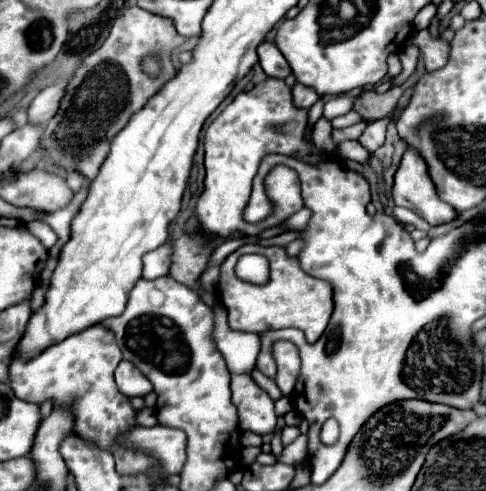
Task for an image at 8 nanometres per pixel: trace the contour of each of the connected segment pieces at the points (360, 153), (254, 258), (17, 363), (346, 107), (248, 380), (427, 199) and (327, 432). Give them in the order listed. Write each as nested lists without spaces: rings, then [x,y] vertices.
[[[357,140],[344,141],[338,146],[343,159],[350,159],[360,163],[367,162],[370,154]]]
[[[245,254],[239,258],[237,266],[235,266],[235,274],[239,280],[249,282],[249,284],[267,284],[269,280],[269,264],[267,258],[259,256],[259,254]]]
[[[97,324],[49,346],[29,362],[13,358],[9,364],[9,384],[21,400],[41,404],[43,400],[51,398],[55,406],[69,406],[75,414],[73,432],[77,436],[95,442],[99,448],[111,448],[117,460],[117,470],[121,470],[121,474],[139,474],[147,472],[153,466],[153,460],[145,454],[113,446],[115,436],[135,426],[135,410],[129,404],[129,398],[117,390],[113,380],[113,372],[119,362],[121,350],[115,342],[113,332],[103,324]]]
[[[353,94],[335,96],[335,98],[331,98],[331,100],[325,104],[325,112],[323,112],[323,116],[331,120],[331,118],[335,118],[335,116],[347,114],[349,110],[353,110],[355,100],[357,100],[357,96],[353,96]]]
[[[247,374],[231,376],[233,404],[239,410],[241,430],[255,432],[259,436],[273,434],[277,416],[273,412],[273,400],[253,384],[253,378]]]
[[[407,148],[395,174],[393,200],[397,206],[419,214],[431,226],[447,224],[457,216],[457,212],[437,196],[437,188],[429,176],[429,166],[413,148]]]
[[[328,419],[324,424],[320,432],[320,439],[324,444],[334,444],[339,437],[339,425],[334,419]]]

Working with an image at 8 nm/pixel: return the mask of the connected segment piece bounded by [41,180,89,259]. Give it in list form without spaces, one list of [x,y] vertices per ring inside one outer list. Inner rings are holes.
[[[89,180],[83,182],[81,190],[75,194],[75,198],[73,198],[73,202],[69,204],[69,208],[62,208],[52,213],[43,214],[41,221],[45,221],[59,234],[59,242],[49,250],[49,259],[59,256],[59,250],[61,250],[63,242],[69,238],[69,222],[73,220],[75,212],[79,210],[79,204],[85,200],[85,196],[87,196],[87,186],[89,186]]]

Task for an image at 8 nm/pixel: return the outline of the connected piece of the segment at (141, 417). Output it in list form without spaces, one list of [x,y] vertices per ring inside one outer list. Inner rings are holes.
[[[145,407],[136,412],[137,424],[144,427],[152,427],[158,424],[157,415],[154,409]]]

